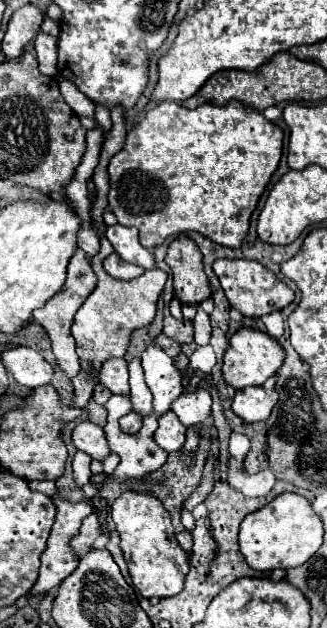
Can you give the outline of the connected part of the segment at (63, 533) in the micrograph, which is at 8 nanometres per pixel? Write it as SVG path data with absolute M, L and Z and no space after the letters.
M55 492L55 494L51 496L51 500L53 500L53 504L55 504L55 508L57 508L57 516L55 516L55 524L53 524L51 536L49 536L49 540L47 540L47 548L45 548L45 552L41 554L39 580L37 580L37 584L29 590L29 594L27 594L29 598L49 594L49 592L51 592L53 588L57 588L57 584L59 584L67 574L71 574L73 568L79 564L79 554L75 552L71 540L79 534L83 518L87 518L87 516L91 514L91 510L93 510L91 504L87 504L87 502L77 502L77 504L67 502L67 500L61 496L61 492Z

